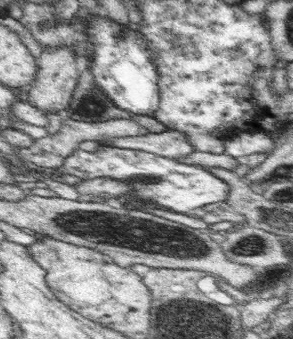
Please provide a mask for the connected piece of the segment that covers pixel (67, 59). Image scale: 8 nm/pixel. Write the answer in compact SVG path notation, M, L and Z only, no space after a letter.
M70 46L43 48L37 58L33 93L23 96L30 105L48 112L64 113L70 105L81 70Z

